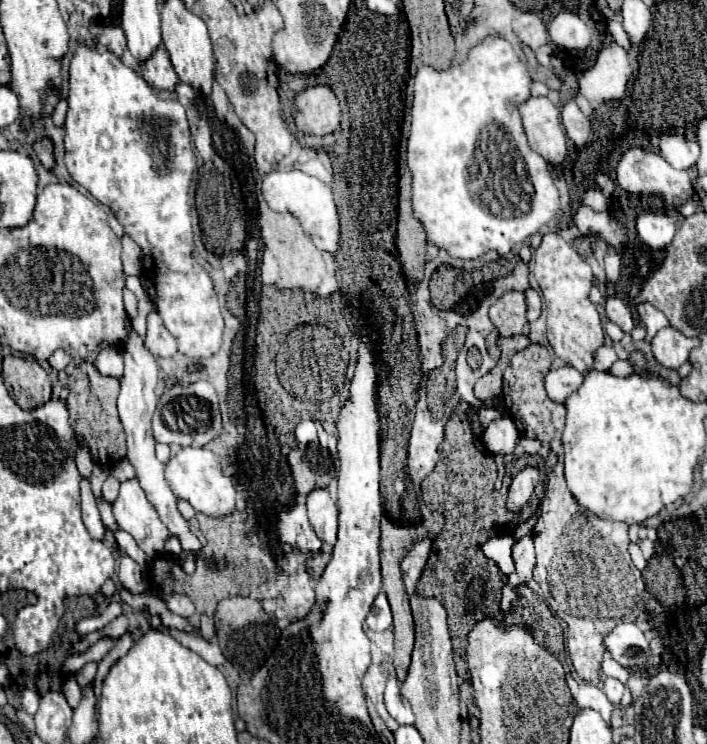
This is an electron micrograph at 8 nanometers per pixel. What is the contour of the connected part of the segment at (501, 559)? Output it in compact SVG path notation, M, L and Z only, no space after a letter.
M495 535L495 537L487 539L481 549L489 559L493 559L499 565L499 569L503 573L509 575L515 571L515 563L511 557L513 545L515 545L515 539L511 535Z

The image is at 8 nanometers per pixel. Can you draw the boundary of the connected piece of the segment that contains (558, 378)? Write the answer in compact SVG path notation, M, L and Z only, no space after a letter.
M561 367L555 371L549 371L545 377L545 389L551 401L565 403L565 399L579 389L583 383L583 375L573 367Z

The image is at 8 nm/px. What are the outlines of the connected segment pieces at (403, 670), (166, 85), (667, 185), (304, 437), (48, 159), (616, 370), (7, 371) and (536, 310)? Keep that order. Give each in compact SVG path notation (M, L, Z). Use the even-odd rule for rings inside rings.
M434 511L429 518L417 523L415 527L397 527L387 517L383 517L383 521L381 521L381 573L383 573L383 591L385 591L387 599L389 599L391 613L393 613L393 625L395 625L395 669L397 669L397 679L401 683L407 677L409 663L411 663L411 651L413 651L413 643L415 643L415 625L413 625L413 615L411 615L411 607L409 607L409 595L405 591L403 577L401 577L401 561L403 561L405 553L415 545L415 541L421 541L425 537L435 539L441 533L443 525L445 525L445 519L438 511Z
M159 45L147 61L137 65L137 73L157 89L173 91L175 83L179 81L179 77L175 73L175 69L173 69L173 65L169 61L169 55L163 49L163 45Z
M639 147L629 149L617 165L617 183L621 189L635 195L661 195L663 201L675 201L675 205L691 199L691 179L687 171L673 169L659 153L643 151Z
M301 421L295 429L295 437L299 443L315 443L317 441L317 427L313 421Z
M41 139L41 141L37 141L35 143L35 153L37 153L37 157L41 159L41 163L43 163L43 167L45 169L51 169L53 167L53 145L51 145L51 141L49 139Z
M619 359L612 365L609 372L615 376L626 377L633 374L634 370L630 363Z
M7 355L3 359L3 379L21 409L35 409L51 399L51 381L37 361Z
M525 289L525 301L527 301L527 321L535 321L541 315L541 297L535 289Z

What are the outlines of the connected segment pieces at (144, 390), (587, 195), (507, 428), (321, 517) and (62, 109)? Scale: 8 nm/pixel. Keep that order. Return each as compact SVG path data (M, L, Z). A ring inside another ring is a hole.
M133 329L129 331L129 337L127 337L125 345L123 345L123 357L125 357L125 375L121 379L121 393L119 393L117 409L119 409L119 417L121 417L121 423L123 423L125 433L127 433L127 459L137 469L139 483L143 485L145 493L151 497L151 503L155 505L159 517L163 517L163 523L169 527L173 537L177 537L181 541L183 549L199 553L201 543L189 531L187 521L177 511L175 495L173 495L173 491L169 489L169 485L167 485L167 481L163 477L163 463L155 457L155 439L153 439L153 433L151 433L151 419L153 419L153 413L157 409L157 397L153 393L153 389L157 385L157 361L145 349L143 339Z
M587 189L583 193L583 197L581 197L581 203L591 207L591 209L595 209L595 211L605 211L607 209L607 201L597 189Z
M501 417L501 419L493 421L483 431L483 443L495 455L513 453L517 441L519 441L519 431L517 431L517 427L513 425L513 421L509 417Z
M315 489L307 495L309 523L323 543L337 541L337 503L329 497L327 489Z
M61 99L57 106L54 109L54 112L51 116L54 124L58 127L63 126L66 118L66 113L68 110L68 104L67 101L64 99Z

